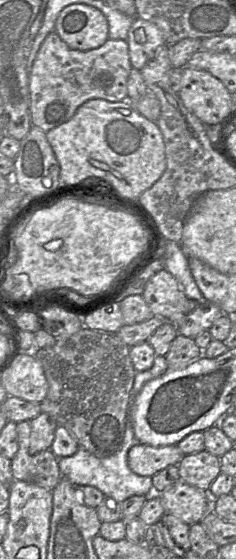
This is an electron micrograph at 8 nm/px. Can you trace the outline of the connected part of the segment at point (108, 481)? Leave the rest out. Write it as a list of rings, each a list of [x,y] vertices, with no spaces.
[[[128,414],[124,440],[121,449],[114,455],[99,458],[85,449],[79,448],[78,451],[68,457],[59,458],[58,467],[62,476],[66,477],[75,487],[93,486],[99,489],[105,497],[113,498],[118,503],[135,495],[150,496],[153,492],[152,477],[139,476],[128,466],[128,452],[138,444],[134,434],[133,419]]]

